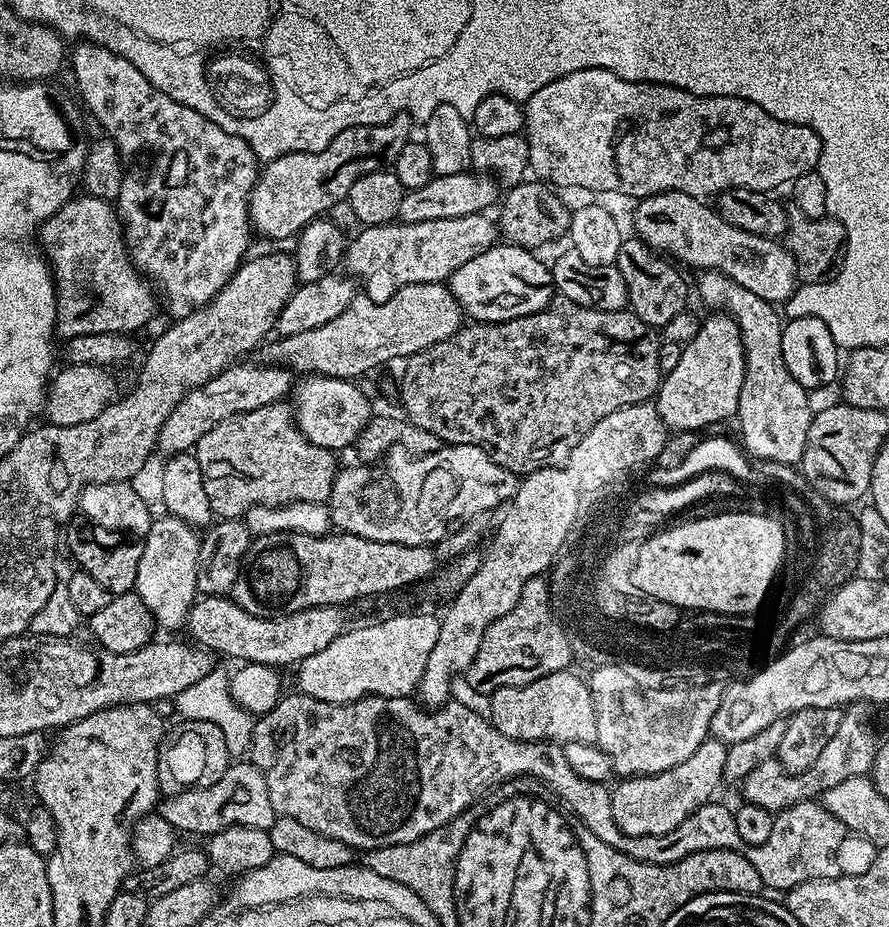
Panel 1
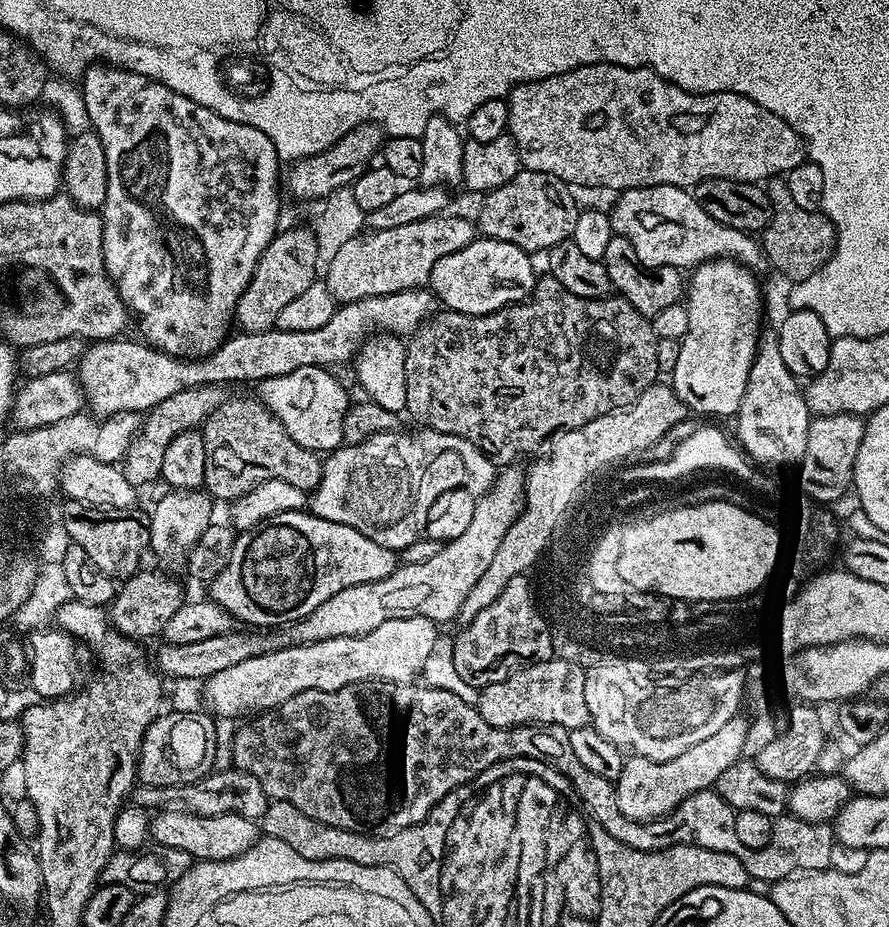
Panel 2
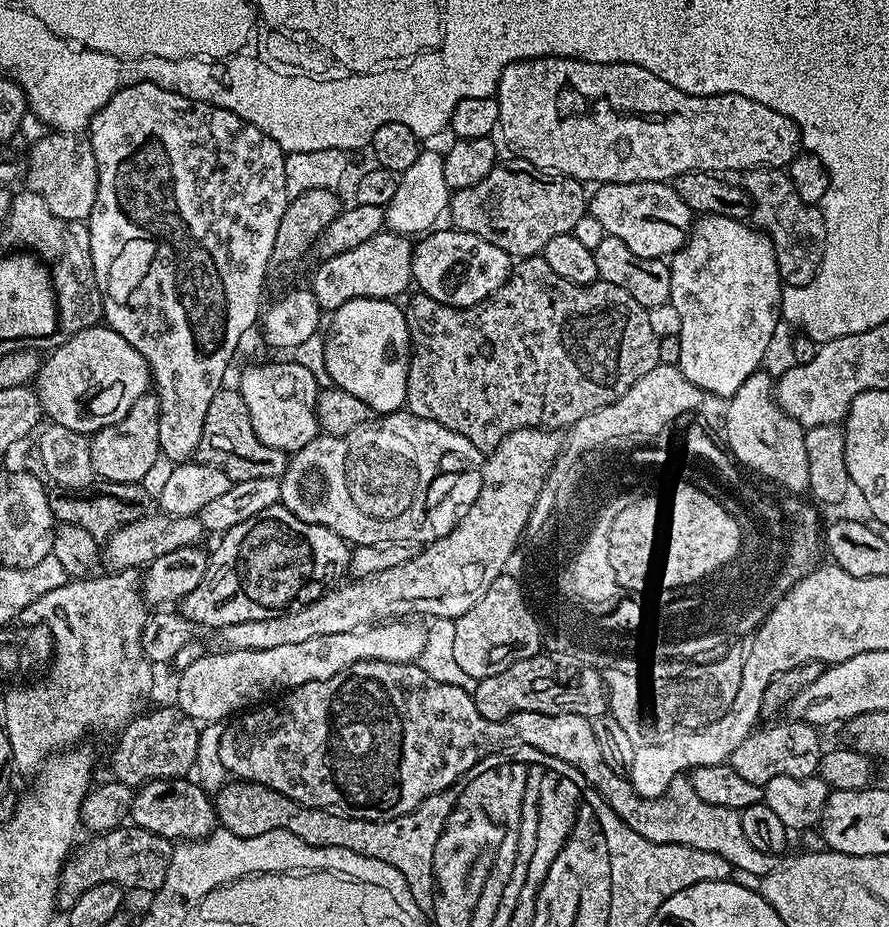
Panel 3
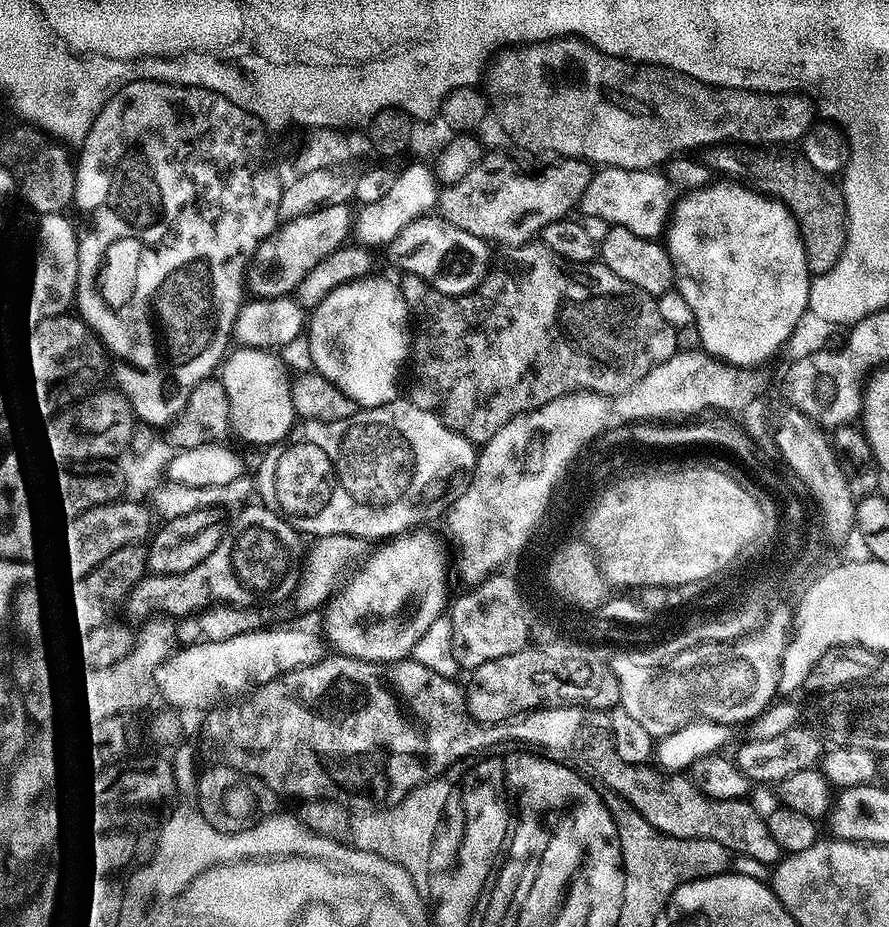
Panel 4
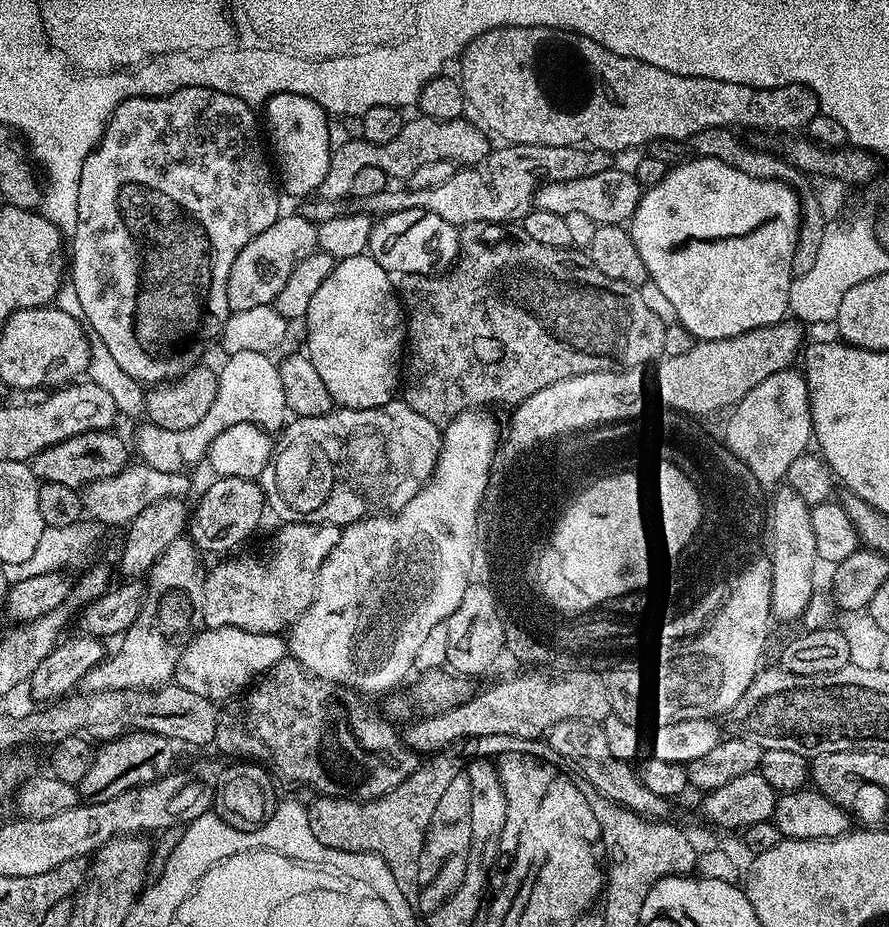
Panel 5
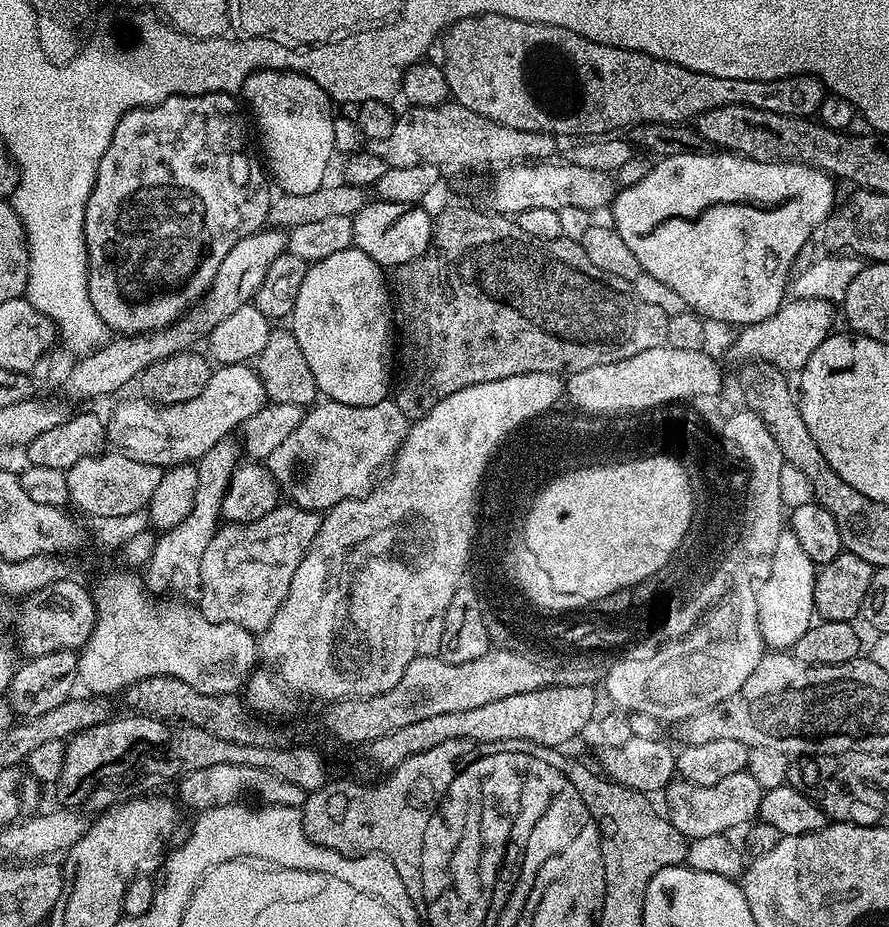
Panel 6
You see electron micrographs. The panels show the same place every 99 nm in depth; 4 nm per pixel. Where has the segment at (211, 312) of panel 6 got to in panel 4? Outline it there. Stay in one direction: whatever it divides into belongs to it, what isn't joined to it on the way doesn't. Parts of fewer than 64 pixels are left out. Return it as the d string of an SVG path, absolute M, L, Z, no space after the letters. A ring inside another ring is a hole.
M331 204L325 208L314 210L310 214L302 214L293 220L283 221L272 235L267 236L256 248L252 260L248 264L246 288L255 299L273 300L279 296L292 296L299 286L334 250L345 247L347 238L354 228L354 212L348 204Z

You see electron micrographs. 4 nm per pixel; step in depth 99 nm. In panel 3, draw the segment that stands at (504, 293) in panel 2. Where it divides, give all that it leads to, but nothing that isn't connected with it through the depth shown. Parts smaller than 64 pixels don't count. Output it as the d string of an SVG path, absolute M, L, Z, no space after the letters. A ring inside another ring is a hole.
M432 230L423 237L421 244L417 243L412 249L412 279L415 287L421 292L425 292L430 298L434 298L443 304L449 304L455 308L469 308L478 302L482 302L498 286L507 282L509 275L514 267L513 257L508 253L498 250L486 238L478 238L469 232L451 230L452 232L440 232Z

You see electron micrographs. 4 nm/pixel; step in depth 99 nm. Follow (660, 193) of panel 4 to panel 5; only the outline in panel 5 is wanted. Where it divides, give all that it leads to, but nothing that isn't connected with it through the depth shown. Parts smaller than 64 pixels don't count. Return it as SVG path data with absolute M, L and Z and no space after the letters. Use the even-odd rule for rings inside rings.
M619 166L602 170L586 178L574 178L562 182L545 182L536 190L535 207L550 210L550 214L583 213L598 224L627 225L642 195L642 185L631 171L623 172Z

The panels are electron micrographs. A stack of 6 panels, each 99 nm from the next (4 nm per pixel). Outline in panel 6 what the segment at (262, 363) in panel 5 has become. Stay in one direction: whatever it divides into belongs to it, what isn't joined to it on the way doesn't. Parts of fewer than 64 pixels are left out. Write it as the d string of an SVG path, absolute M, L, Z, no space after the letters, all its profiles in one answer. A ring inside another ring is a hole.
M225 364L213 371L206 390L202 390L198 398L190 398L190 402L161 406L153 404L151 400L137 398L137 400L128 400L125 404L118 405L113 410L112 417L107 417L106 436L111 443L112 440L116 443L113 445L124 455L143 464L158 466L161 470L191 465L193 462L199 462L206 454L206 450L210 450L210 446L227 439L234 428L239 429L245 420L258 414L258 410L262 410L265 403L264 383L260 380L255 367L248 364Z

